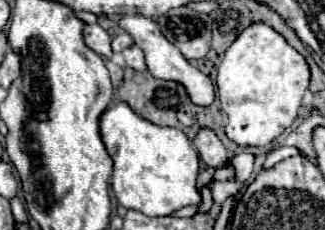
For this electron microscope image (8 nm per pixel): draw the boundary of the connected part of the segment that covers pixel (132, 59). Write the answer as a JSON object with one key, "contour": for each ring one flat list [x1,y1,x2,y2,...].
{"contour":[[131,44,129,48,125,48,125,50,121,52,121,56,123,56,123,60,125,60,125,66,129,66,129,68,133,68,133,70,137,70,137,72,147,70,143,52,141,52,141,48,139,48,137,44]]}

